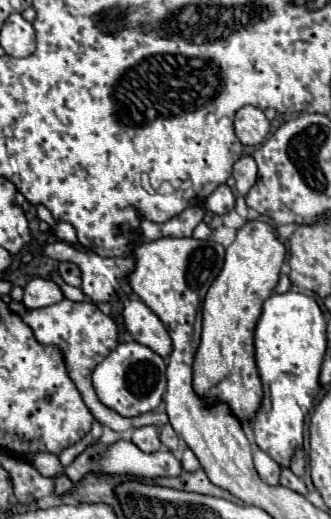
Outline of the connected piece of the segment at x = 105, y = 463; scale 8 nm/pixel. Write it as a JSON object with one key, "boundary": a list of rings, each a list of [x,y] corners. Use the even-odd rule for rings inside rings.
{"boundary":[[[117,440],[115,444],[101,448],[95,444],[91,444],[83,454],[77,456],[77,460],[73,464],[69,464],[67,468],[59,466],[59,474],[69,476],[71,482],[79,482],[87,472],[105,472],[105,474],[131,474],[131,476],[139,476],[139,478],[159,478],[159,476],[179,476],[183,472],[179,460],[169,452],[169,450],[157,450],[153,454],[145,454],[141,450],[137,450],[137,446],[133,446],[133,442],[125,442],[125,440]]]}

